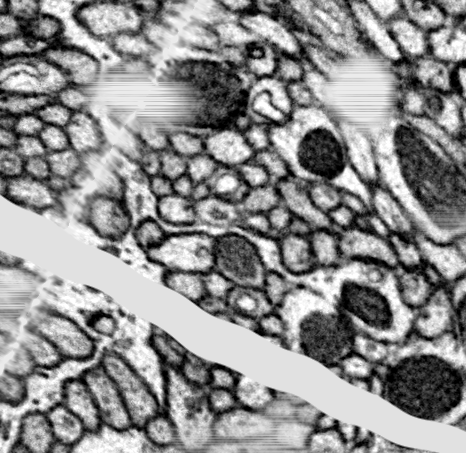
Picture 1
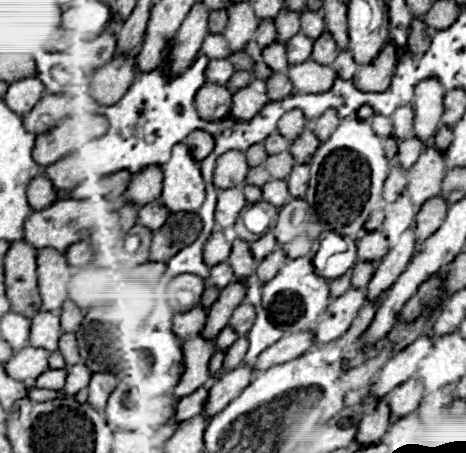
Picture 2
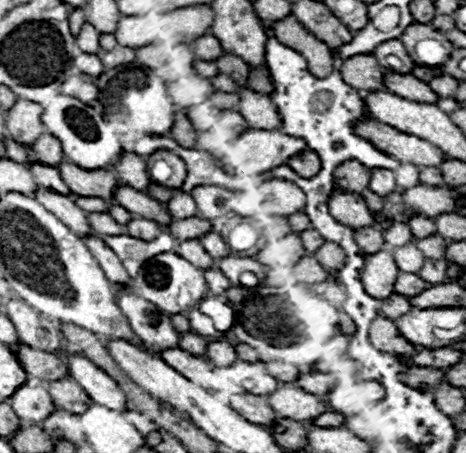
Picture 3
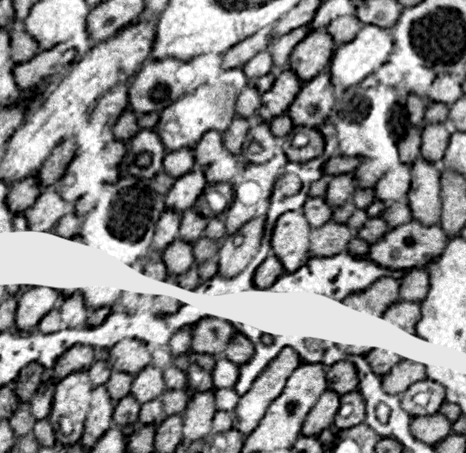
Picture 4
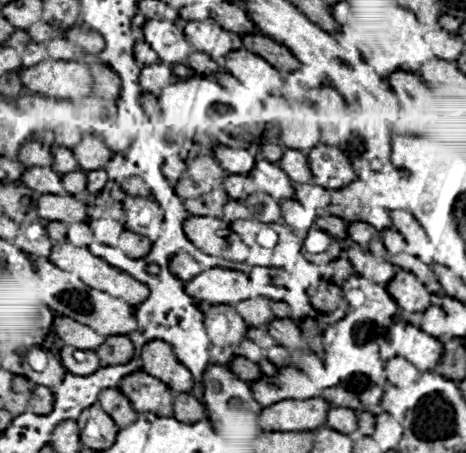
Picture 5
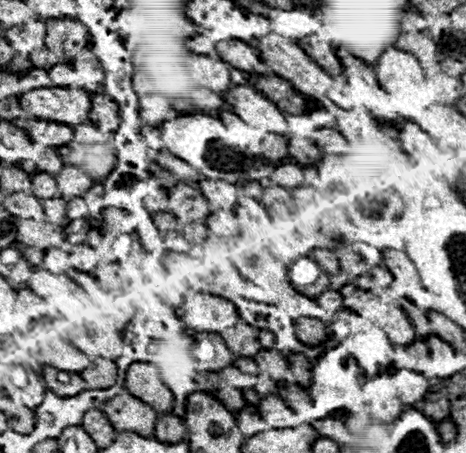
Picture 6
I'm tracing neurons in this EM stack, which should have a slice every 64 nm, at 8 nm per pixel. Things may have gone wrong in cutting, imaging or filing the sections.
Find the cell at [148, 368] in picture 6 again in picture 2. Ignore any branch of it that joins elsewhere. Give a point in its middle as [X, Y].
[67, 172]

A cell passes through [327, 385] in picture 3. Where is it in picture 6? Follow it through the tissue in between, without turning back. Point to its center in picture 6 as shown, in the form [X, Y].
[205, 99]

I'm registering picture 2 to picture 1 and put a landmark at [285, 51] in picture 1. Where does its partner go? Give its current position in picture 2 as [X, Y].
[384, 264]

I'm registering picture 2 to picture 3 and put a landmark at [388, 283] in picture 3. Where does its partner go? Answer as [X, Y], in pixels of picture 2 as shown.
[322, 74]

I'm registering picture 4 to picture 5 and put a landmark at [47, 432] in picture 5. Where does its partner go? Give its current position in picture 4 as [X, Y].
[422, 446]

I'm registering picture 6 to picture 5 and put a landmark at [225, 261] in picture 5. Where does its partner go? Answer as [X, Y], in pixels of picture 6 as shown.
[209, 284]

